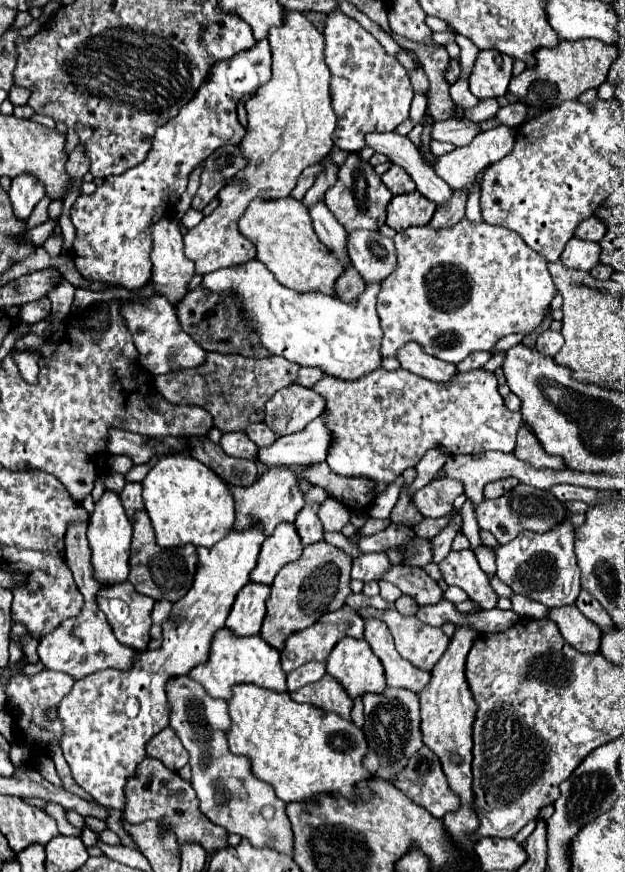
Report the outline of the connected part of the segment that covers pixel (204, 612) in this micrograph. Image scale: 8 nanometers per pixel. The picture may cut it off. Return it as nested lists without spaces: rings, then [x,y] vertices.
[[[252,523],[248,529],[236,529],[232,527],[222,541],[218,541],[214,547],[198,547],[198,571],[194,575],[194,583],[190,591],[184,595],[184,599],[176,601],[172,609],[172,619],[176,623],[164,623],[164,641],[162,647],[156,653],[140,653],[136,657],[130,671],[120,669],[108,669],[108,671],[96,671],[80,681],[74,683],[68,697],[60,703],[60,719],[64,721],[64,737],[62,737],[62,753],[72,769],[72,775],[76,783],[88,791],[98,805],[112,807],[112,809],[124,809],[124,783],[130,775],[136,773],[138,763],[146,757],[146,743],[158,735],[162,729],[168,727],[167,694],[165,693],[166,681],[170,677],[188,675],[188,669],[196,667],[198,663],[206,661],[210,651],[210,641],[214,633],[224,625],[232,603],[238,595],[238,591],[250,581],[250,573],[256,567],[260,545],[264,543],[266,533],[260,523]]]

